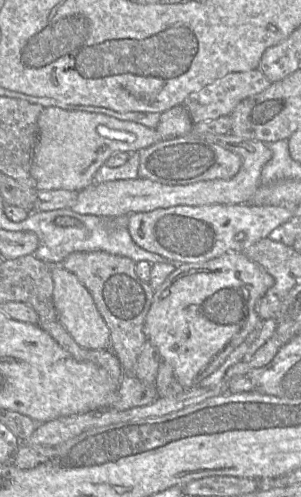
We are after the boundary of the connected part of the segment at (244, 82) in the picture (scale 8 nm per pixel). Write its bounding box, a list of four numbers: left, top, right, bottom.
[183,68,272,124]

